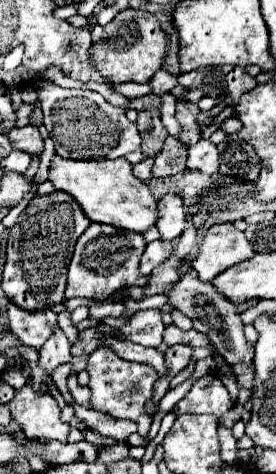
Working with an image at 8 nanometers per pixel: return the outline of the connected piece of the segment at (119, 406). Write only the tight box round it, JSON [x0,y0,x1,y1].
[88,349,158,437]

